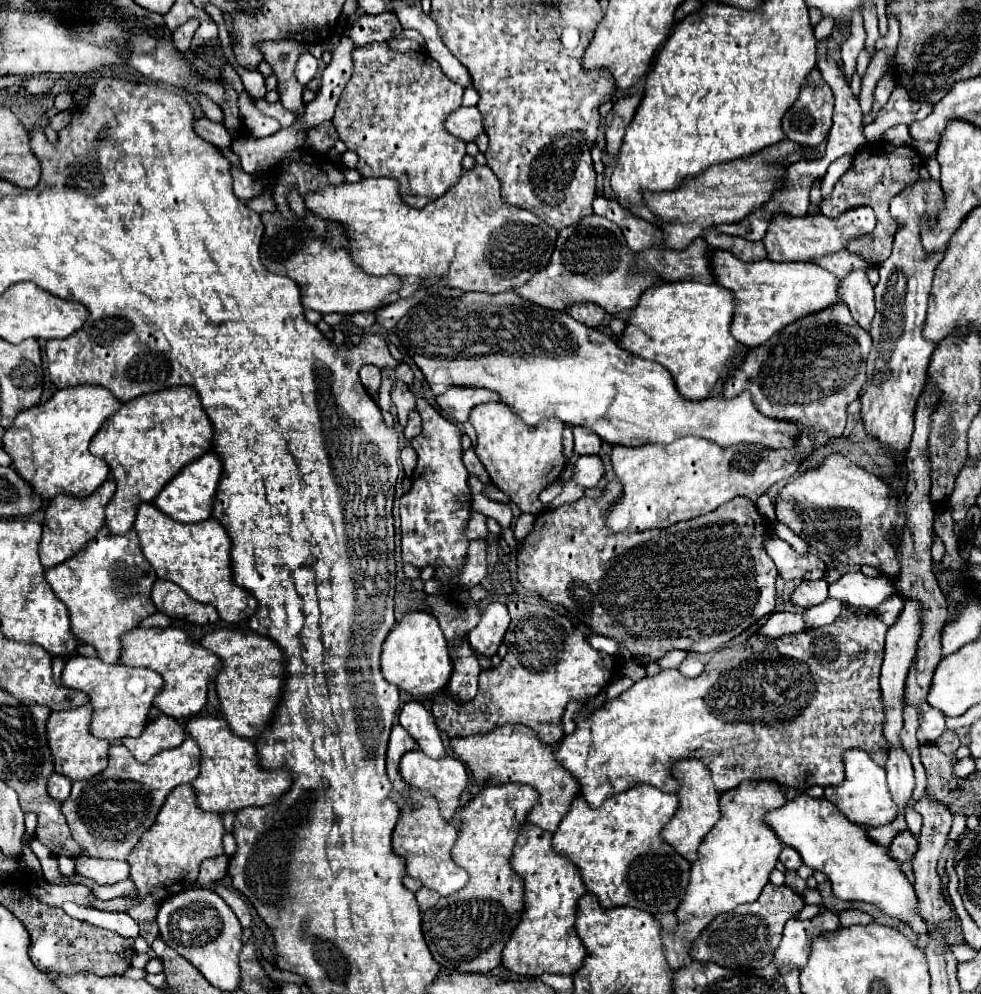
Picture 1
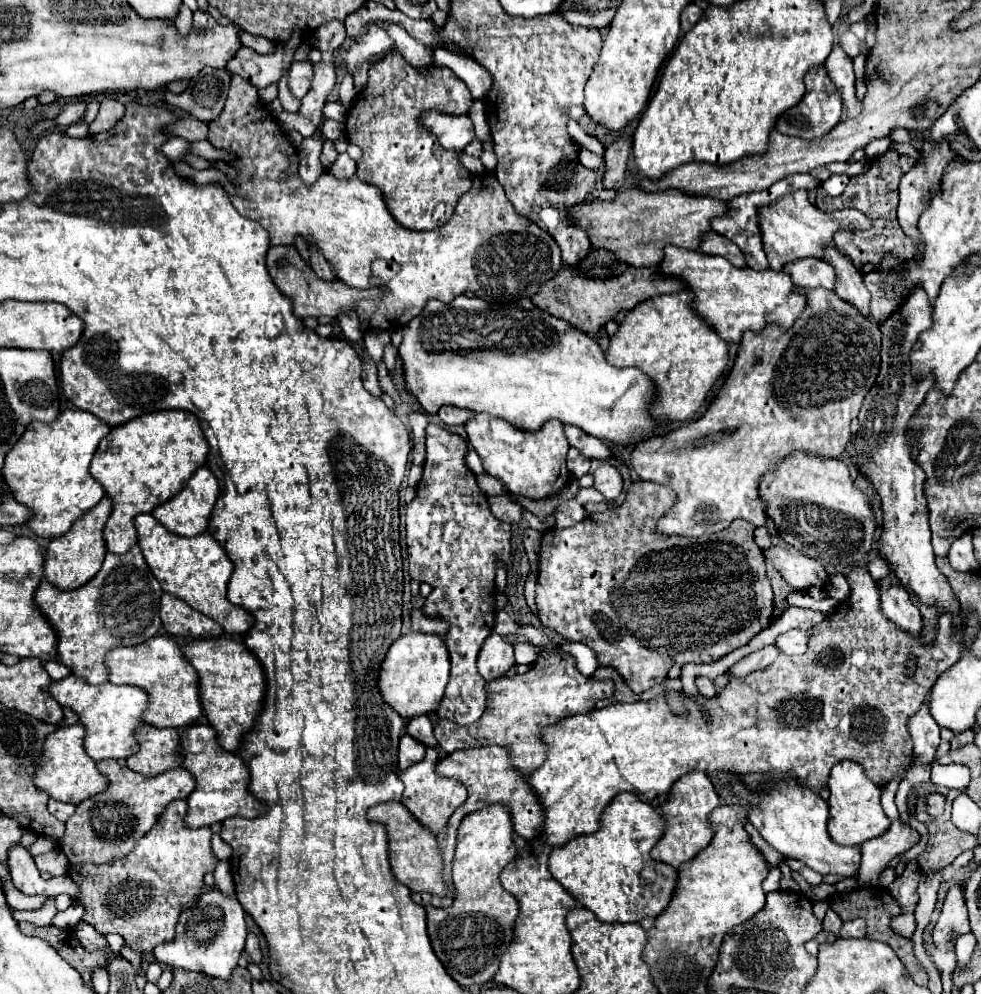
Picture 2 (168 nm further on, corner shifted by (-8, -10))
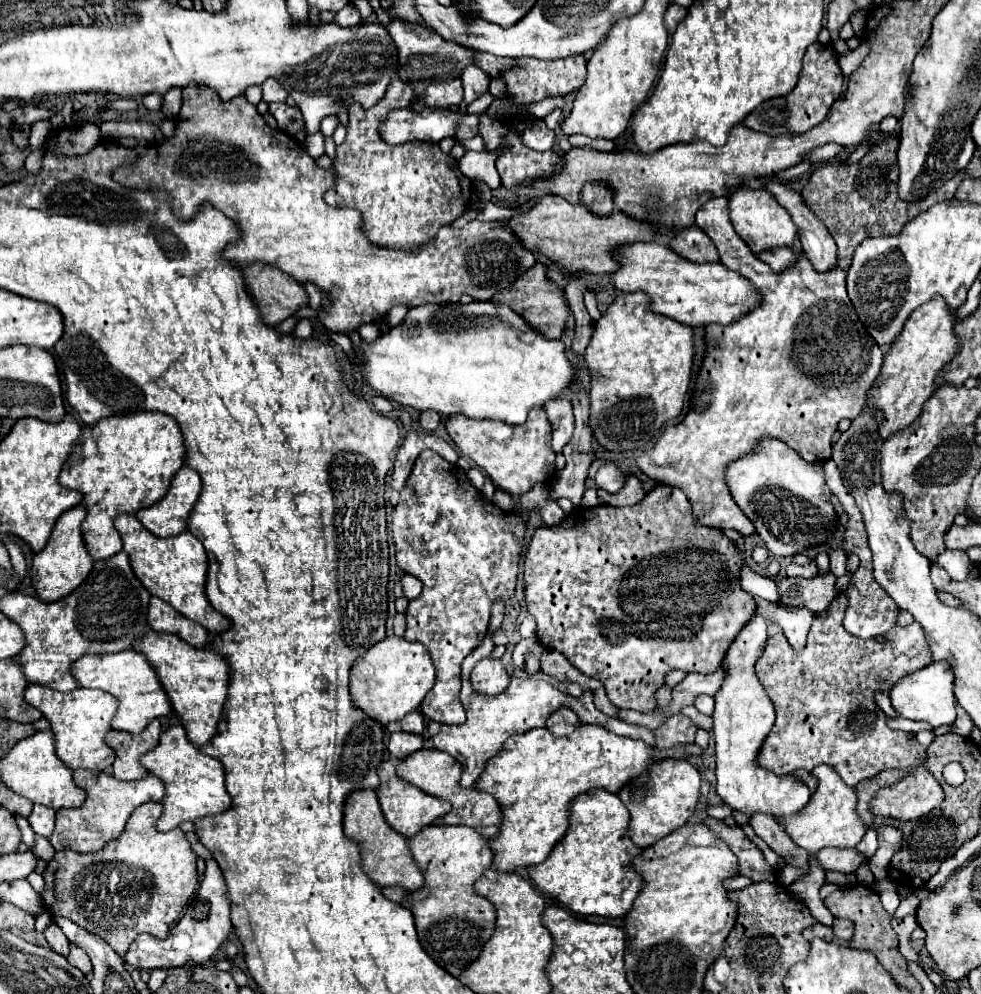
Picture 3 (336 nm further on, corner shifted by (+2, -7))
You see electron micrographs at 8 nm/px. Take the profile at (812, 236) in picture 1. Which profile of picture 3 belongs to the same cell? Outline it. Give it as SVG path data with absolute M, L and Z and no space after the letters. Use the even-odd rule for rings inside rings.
M739 188L729 196L729 218L735 232L747 242L753 254L775 246L793 246L797 228L789 216L789 212L775 202L775 196L767 190L753 190L753 188Z

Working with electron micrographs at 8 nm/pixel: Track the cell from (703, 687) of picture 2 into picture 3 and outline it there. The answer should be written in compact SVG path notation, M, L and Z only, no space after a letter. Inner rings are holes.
M701 694L699 698L695 698L695 704L693 704L701 714L707 714L711 716L713 714L713 696L707 696L707 694Z

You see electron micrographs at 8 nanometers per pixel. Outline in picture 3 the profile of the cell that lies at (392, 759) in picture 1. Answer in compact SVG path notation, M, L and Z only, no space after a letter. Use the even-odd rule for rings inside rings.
M395 732L389 738L389 752L395 758L405 758L411 752L417 752L423 748L423 736L421 734L407 734L407 732Z

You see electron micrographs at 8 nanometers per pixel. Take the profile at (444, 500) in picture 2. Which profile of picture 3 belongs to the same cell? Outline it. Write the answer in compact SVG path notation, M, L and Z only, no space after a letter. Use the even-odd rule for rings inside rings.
M423 450L411 470L411 476L399 492L399 504L393 512L391 532L397 554L397 564L411 576L423 582L419 598L409 602L405 612L407 630L405 640L421 642L435 664L435 684L421 702L421 712L441 724L463 724L465 710L459 700L461 688L461 662L471 654L487 636L487 624L491 618L491 606L495 600L507 602L515 592L517 566L523 550L523 536L527 522L519 512L503 512L493 502L485 500L479 490L473 488L467 474L433 450Z

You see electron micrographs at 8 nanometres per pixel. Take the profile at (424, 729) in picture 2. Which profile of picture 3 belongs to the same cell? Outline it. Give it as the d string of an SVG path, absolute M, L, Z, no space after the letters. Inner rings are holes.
M419 710L407 714L403 720L401 720L401 728L403 732L411 732L411 734L421 734L423 728L425 728L425 720L423 720L423 714Z

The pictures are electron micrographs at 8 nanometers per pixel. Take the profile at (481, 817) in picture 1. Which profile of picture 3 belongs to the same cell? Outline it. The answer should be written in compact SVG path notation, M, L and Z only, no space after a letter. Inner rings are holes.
M427 826L419 834L415 834L415 838L409 840L409 848L411 848L413 860L417 862L425 878L425 884L415 892L407 892L401 904L407 910L411 910L415 918L415 928L417 928L417 936L423 950L451 976L459 978L459 974L481 954L485 942L491 938L495 930L493 904L473 890L475 880L491 866L493 852L487 848L487 838L479 836L475 828L469 828L469 826Z

